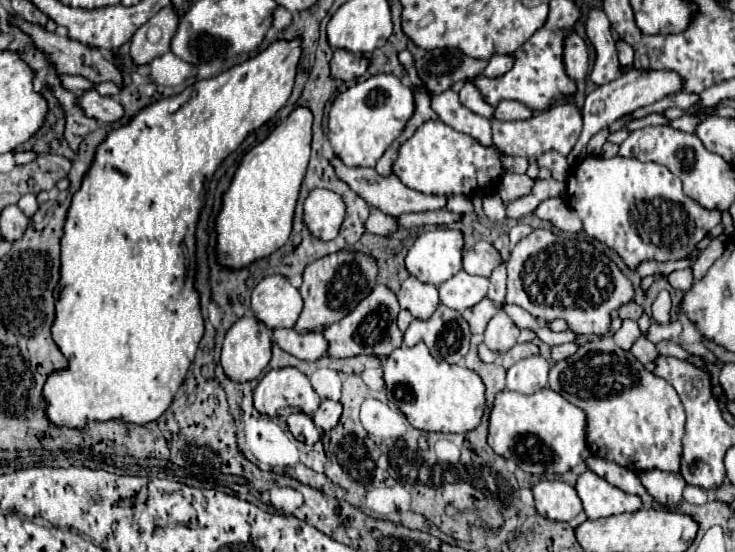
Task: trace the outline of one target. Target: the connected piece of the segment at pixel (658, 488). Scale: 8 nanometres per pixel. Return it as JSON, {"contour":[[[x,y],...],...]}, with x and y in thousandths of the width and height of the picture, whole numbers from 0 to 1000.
{"contour":[[[879,851],[871,855],[871,873],[879,884],[879,891],[901,917],[917,920],[928,906],[928,884],[933,880],[931,866],[920,855],[903,855],[903,851]]]}

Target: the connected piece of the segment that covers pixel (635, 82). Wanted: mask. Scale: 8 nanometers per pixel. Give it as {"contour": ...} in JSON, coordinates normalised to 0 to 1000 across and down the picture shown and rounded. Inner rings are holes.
{"contour":[[[865,123],[860,130],[846,134],[833,152],[822,152],[822,156],[814,156],[811,163],[805,163],[797,174],[797,188],[793,190],[792,197],[792,239],[778,274],[770,284],[774,301],[781,303],[786,297],[784,293],[789,293],[799,283],[797,263],[811,239],[816,239],[819,232],[827,232],[844,210],[849,210],[854,203],[863,203],[871,192],[890,188],[893,181],[901,181],[903,174],[917,170],[922,163],[925,163],[925,138],[920,138],[920,130],[871,130]]]}

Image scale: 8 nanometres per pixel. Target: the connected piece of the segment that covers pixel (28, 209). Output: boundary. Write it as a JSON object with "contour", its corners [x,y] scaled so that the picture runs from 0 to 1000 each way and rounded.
{"contour":[[[33,351],[30,359],[27,359],[27,366],[24,366],[24,373],[27,373],[27,380],[41,395],[41,391],[46,391],[46,384],[52,380],[52,366],[49,366],[49,355],[46,351]]]}

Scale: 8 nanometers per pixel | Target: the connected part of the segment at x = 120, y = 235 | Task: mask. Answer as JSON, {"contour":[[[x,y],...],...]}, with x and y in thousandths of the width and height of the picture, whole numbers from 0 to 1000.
{"contour":[[[403,65],[397,72],[376,72],[370,76],[359,94],[354,94],[351,101],[291,138],[283,145],[272,145],[259,159],[253,159],[248,170],[231,174],[231,178],[220,178],[210,188],[196,192],[174,225],[169,225],[161,236],[150,236],[147,246],[141,250],[141,257],[131,268],[128,290],[122,308],[117,312],[109,344],[101,351],[93,391],[90,391],[90,406],[87,406],[87,428],[82,435],[84,457],[82,457],[82,511],[79,511],[79,540],[76,540],[76,576],[71,587],[71,612],[76,620],[76,627],[82,630],[82,638],[87,641],[87,649],[93,652],[93,667],[90,670],[79,670],[71,674],[63,685],[63,696],[57,703],[57,721],[63,728],[60,750],[68,761],[71,772],[79,775],[101,775],[101,779],[114,779],[117,772],[122,772],[125,764],[147,764],[147,761],[169,761],[177,768],[201,768],[215,761],[231,736],[237,714],[242,710],[242,703],[250,692],[250,681],[264,652],[269,620],[278,605],[278,580],[272,572],[272,551],[269,551],[269,529],[264,520],[264,417],[267,417],[267,402],[272,391],[272,380],[278,373],[278,359],[280,359],[280,341],[286,322],[291,319],[294,304],[299,301],[299,293],[316,275],[321,272],[329,254],[348,232],[354,232],[359,221],[365,221],[395,178],[397,170],[397,156],[400,156],[400,141],[403,141],[403,123],[405,112],[411,105],[411,69]]]}

